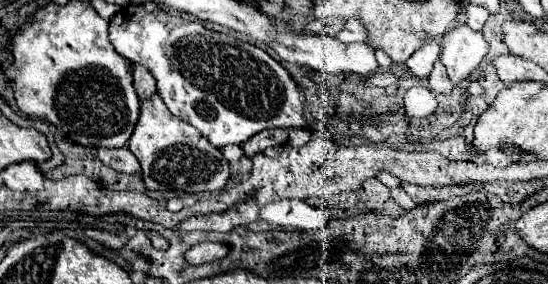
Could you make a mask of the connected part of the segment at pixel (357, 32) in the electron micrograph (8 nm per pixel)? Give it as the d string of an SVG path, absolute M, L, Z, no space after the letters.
M355 16L347 20L343 32L337 34L337 38L339 38L341 42L365 42L365 44L369 44L367 30L365 30L365 26L363 26Z

